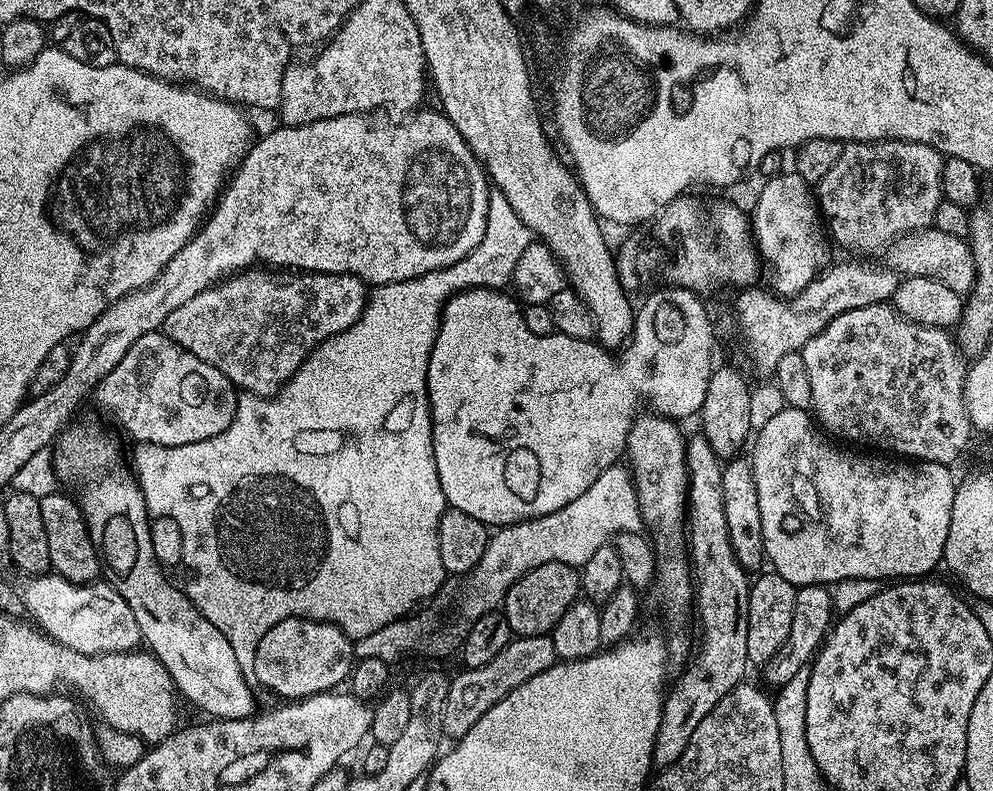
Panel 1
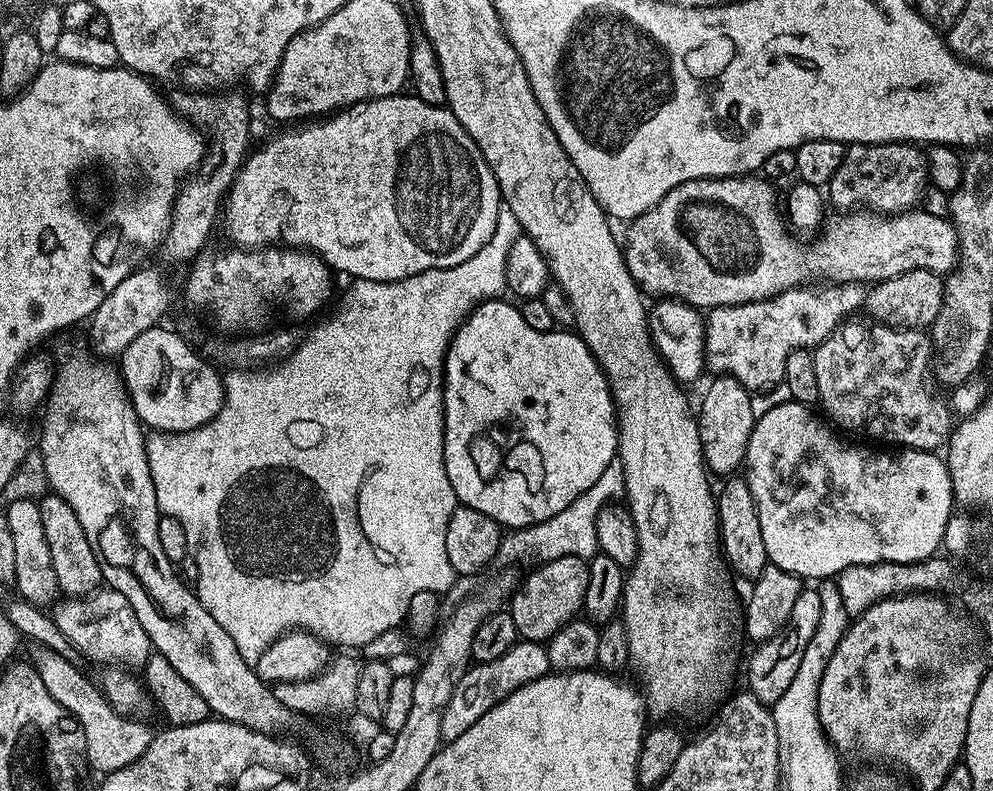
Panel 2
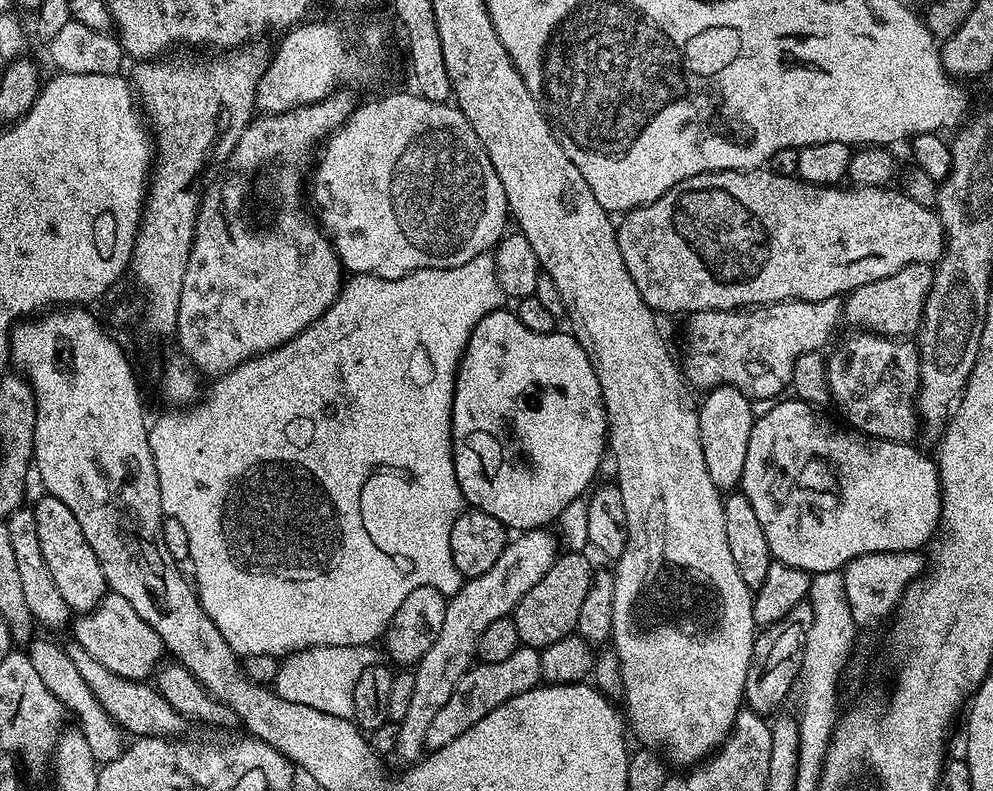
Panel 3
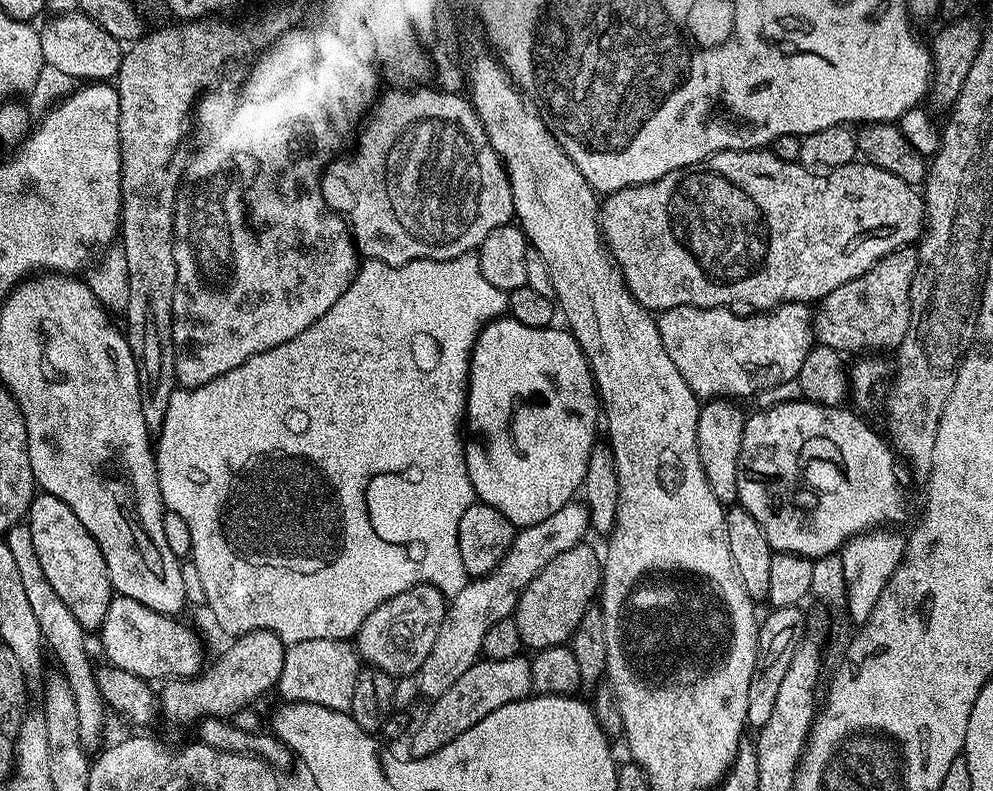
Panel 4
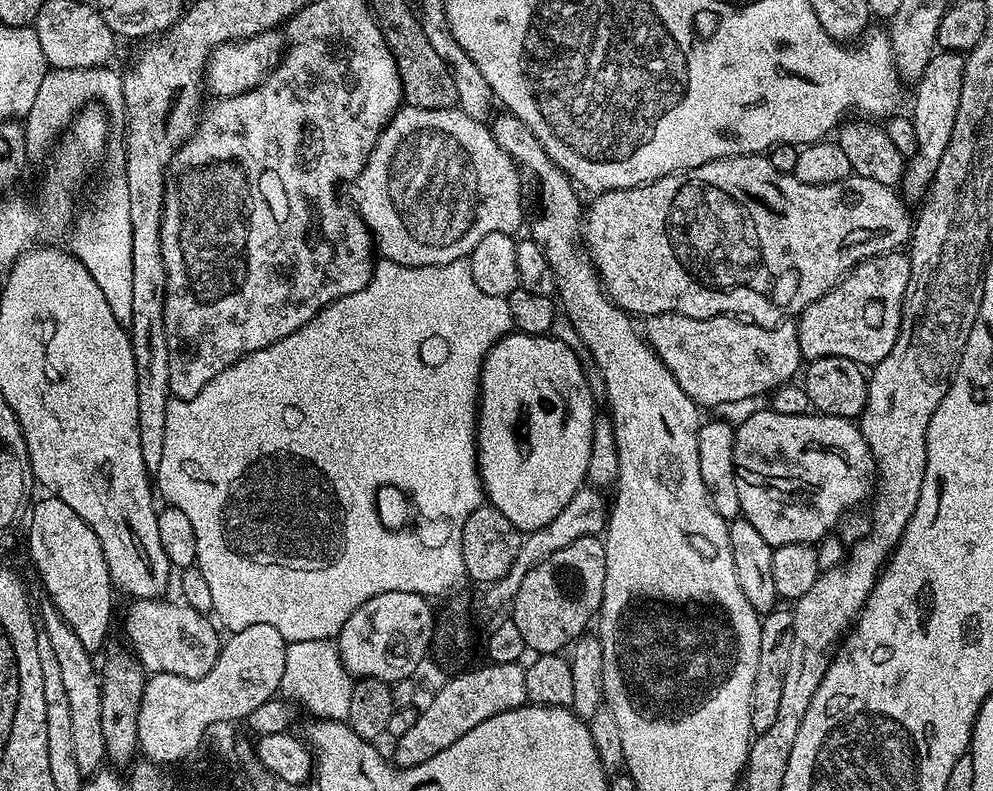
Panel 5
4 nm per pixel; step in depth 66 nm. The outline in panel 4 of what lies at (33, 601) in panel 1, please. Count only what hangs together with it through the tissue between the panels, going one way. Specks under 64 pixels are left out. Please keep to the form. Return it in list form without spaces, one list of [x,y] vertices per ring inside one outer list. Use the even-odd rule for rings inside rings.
[[[119,594],[113,595],[102,626],[98,630],[100,644],[104,647],[105,658],[103,659],[112,667],[130,671],[147,682],[155,682],[154,680],[164,682],[169,678],[195,677],[201,671],[200,663],[204,660],[204,650],[199,642],[179,624],[180,622],[179,619],[163,616],[160,612],[154,612],[146,606],[134,602],[134,598]]]

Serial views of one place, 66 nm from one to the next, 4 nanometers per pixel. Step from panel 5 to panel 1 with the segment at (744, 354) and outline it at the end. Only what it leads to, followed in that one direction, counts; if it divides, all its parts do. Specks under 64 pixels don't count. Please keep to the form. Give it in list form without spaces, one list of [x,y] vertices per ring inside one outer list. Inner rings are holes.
[[[856,262],[834,264],[812,280],[811,284],[804,287],[800,293],[791,297],[781,298],[770,292],[769,294],[762,292],[758,290],[759,288],[748,288],[737,295],[739,296],[736,300],[738,328],[744,338],[746,350],[758,371],[768,375],[775,373],[784,354],[801,350],[810,338],[821,333],[838,314],[845,313],[846,310],[864,309],[868,305],[887,303],[900,287],[901,277],[891,267],[884,266],[884,269],[880,270]]]

